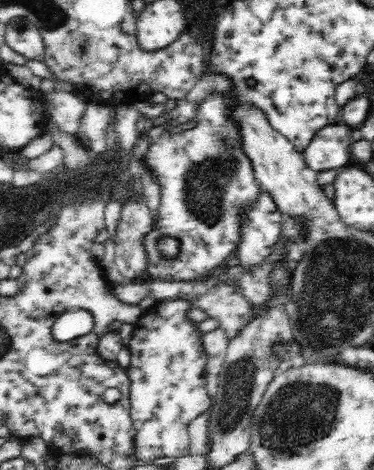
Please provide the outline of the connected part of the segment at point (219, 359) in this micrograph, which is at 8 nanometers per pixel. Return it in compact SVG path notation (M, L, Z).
M222 328L199 332L198 338L206 352L206 389L210 397L214 397L218 389L217 375L220 373L220 367L223 367L229 339L224 335Z

